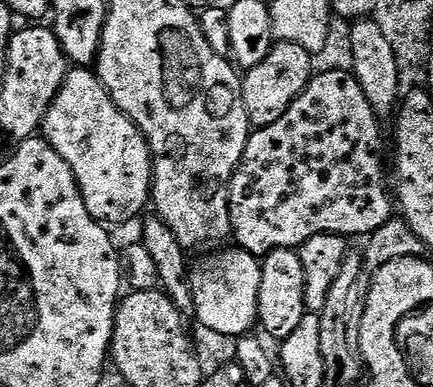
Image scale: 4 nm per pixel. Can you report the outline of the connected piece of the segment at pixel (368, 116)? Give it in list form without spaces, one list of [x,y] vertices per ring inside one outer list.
[[[350,71],[312,75],[285,114],[247,137],[243,157],[231,176],[225,199],[231,209],[230,235],[240,249],[262,258],[278,248],[298,249],[309,238],[333,234],[344,238],[370,237],[393,216],[393,202],[379,158],[378,117]]]

